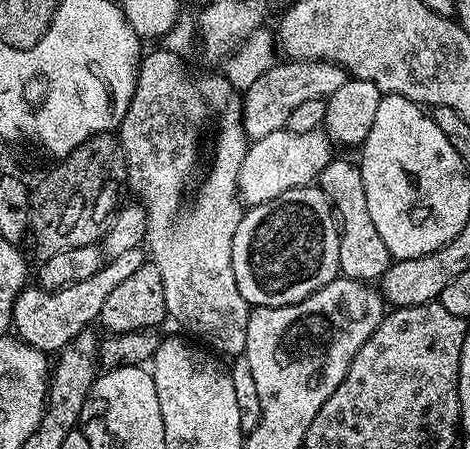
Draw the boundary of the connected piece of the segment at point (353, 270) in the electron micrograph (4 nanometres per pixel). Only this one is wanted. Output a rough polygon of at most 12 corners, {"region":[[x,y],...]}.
{"region":[[331,157],[317,185],[340,223],[341,277],[381,279],[392,259],[368,213],[361,165]]}

